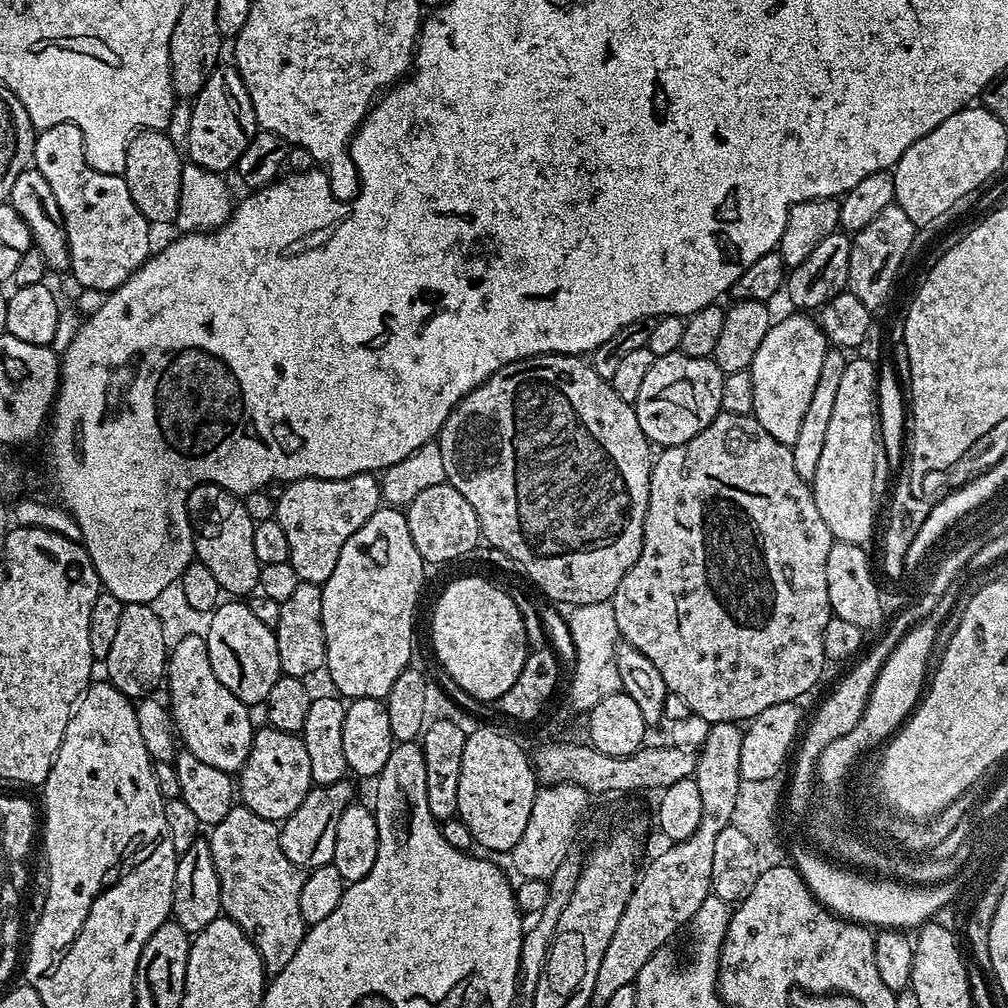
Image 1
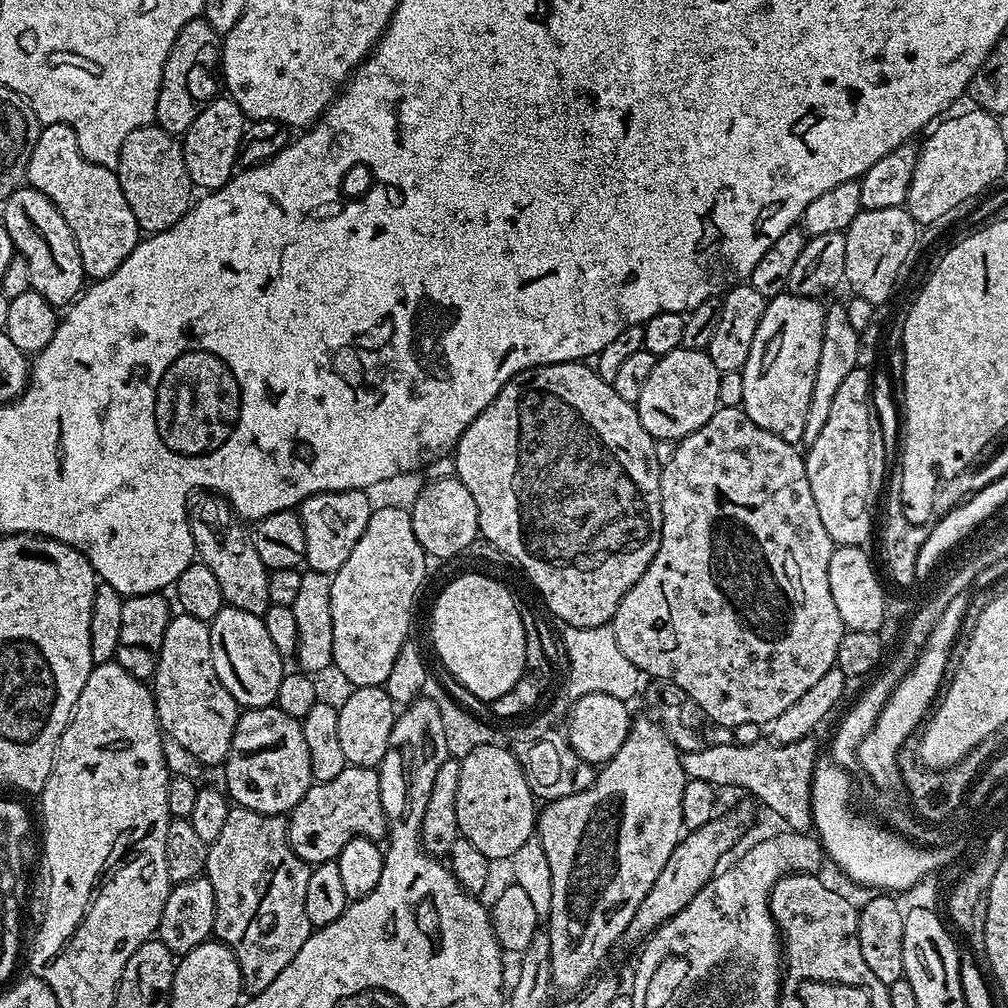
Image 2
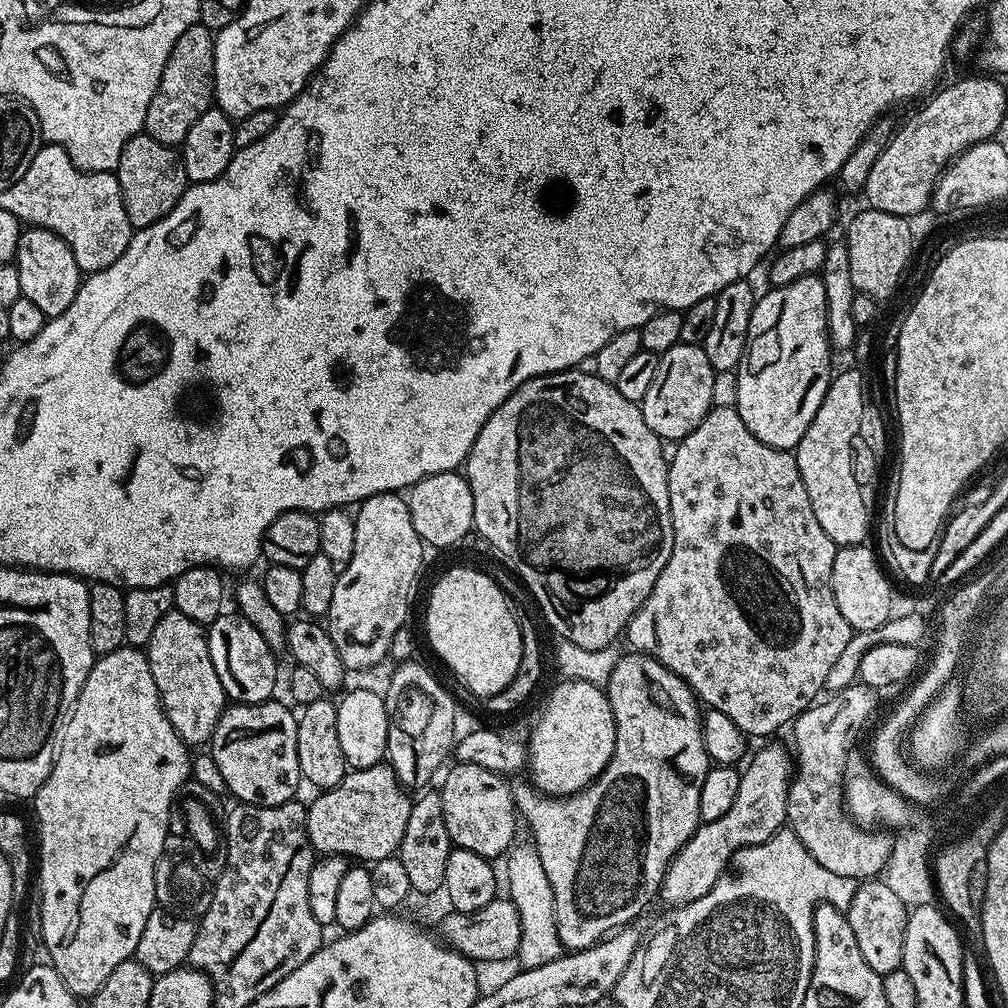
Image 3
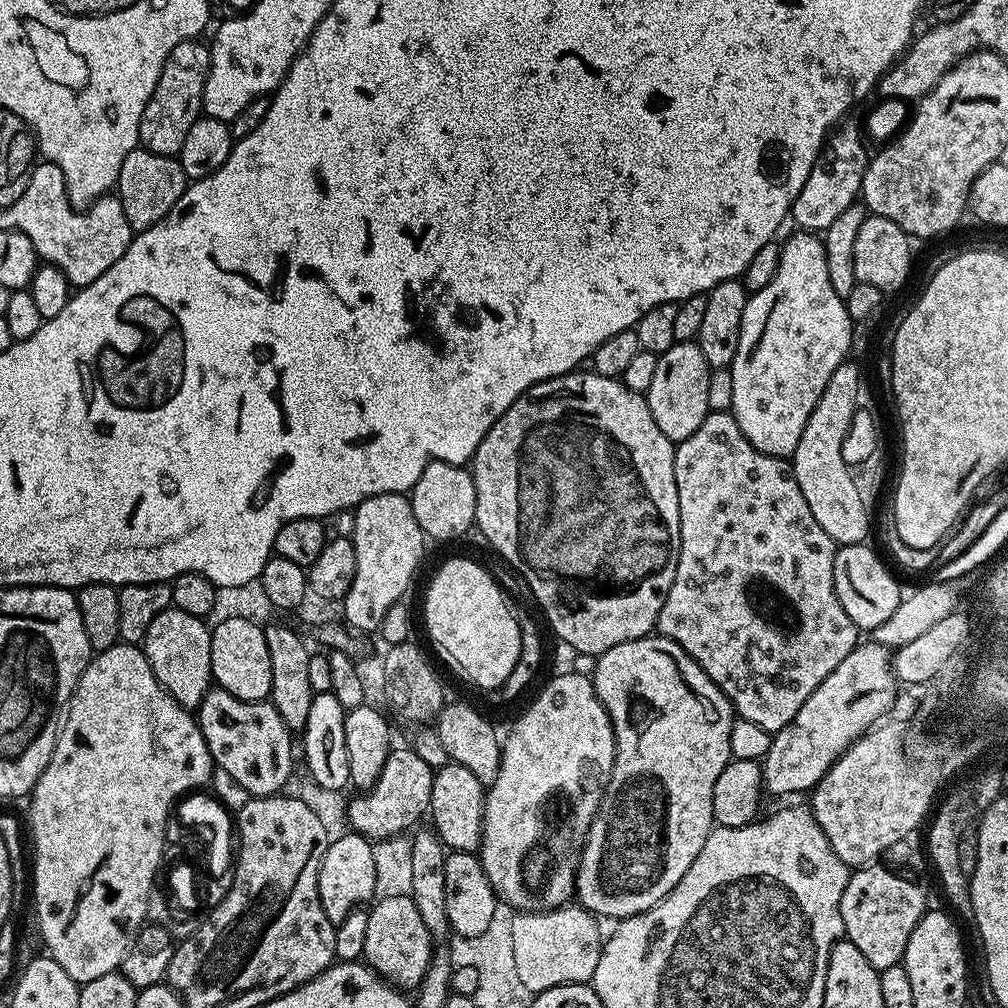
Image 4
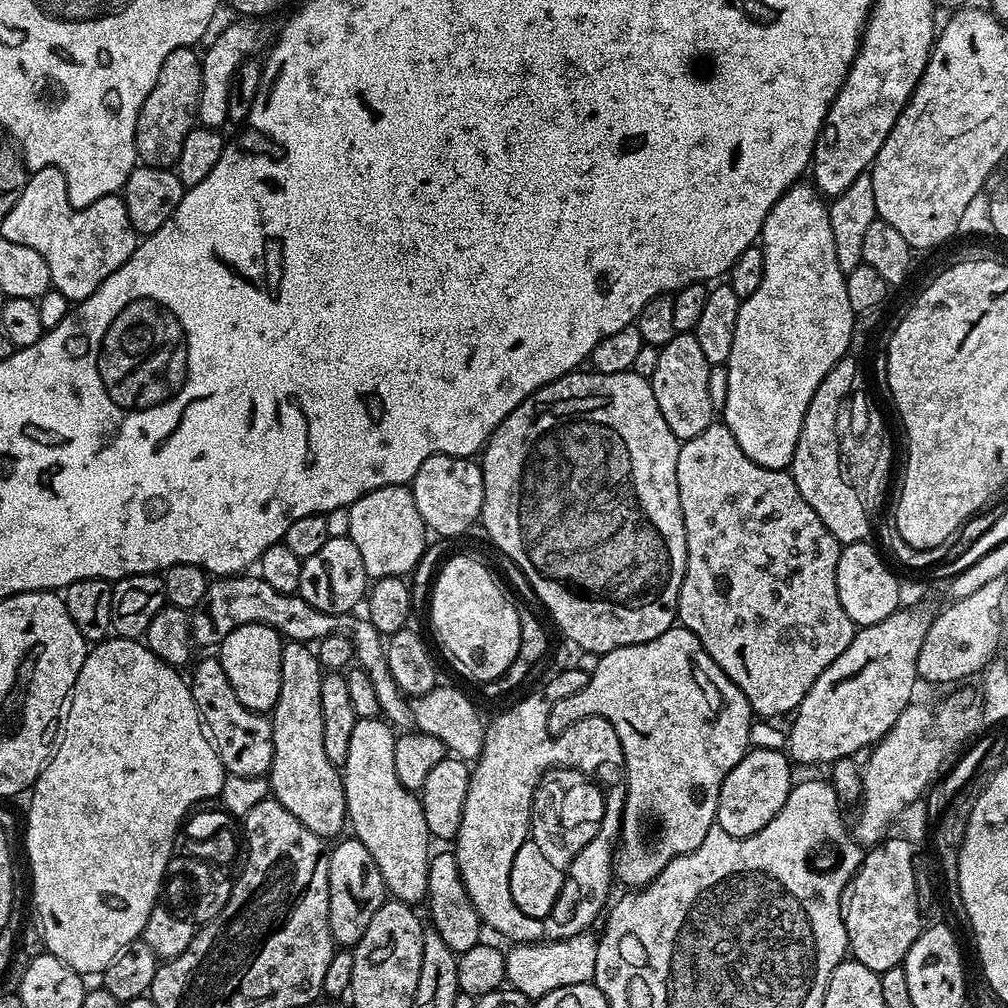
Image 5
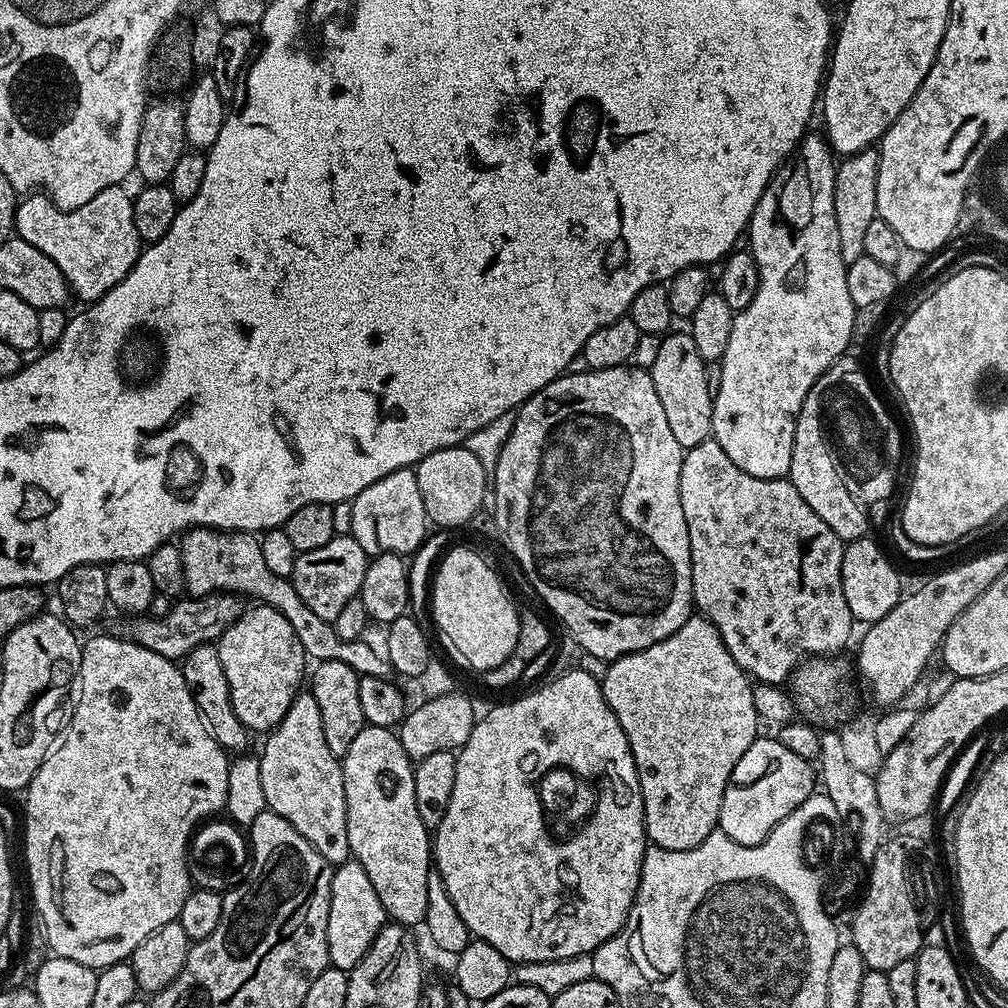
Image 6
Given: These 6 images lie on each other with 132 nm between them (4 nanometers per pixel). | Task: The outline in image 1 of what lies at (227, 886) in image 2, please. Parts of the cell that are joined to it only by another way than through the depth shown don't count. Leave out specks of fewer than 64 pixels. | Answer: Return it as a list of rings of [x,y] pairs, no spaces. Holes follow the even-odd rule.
[[[234,806],[222,822],[211,825],[210,832],[207,841],[218,870],[223,915],[242,926],[269,973],[281,972],[304,941],[306,925],[298,910],[298,894],[302,894],[305,869],[282,854],[277,821],[258,818],[246,807]]]

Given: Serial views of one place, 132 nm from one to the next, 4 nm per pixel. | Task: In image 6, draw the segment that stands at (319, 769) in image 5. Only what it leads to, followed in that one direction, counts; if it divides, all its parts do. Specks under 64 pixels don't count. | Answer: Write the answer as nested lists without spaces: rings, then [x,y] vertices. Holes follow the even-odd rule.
[[[302,690],[294,698],[294,702],[290,706],[290,710],[286,714],[286,718],[282,718],[282,722],[278,722],[278,726],[273,728],[271,732],[263,737],[264,749],[258,752],[260,769],[262,770],[262,794],[266,794],[266,802],[271,811],[277,812],[282,818],[286,818],[286,822],[290,822],[294,826],[294,830],[298,830],[298,834],[302,834],[302,838],[306,838],[318,850],[318,854],[322,854],[322,858],[326,858],[330,862],[343,862],[349,859],[350,842],[348,841],[348,831],[346,830],[346,794],[344,793],[344,770],[341,761],[334,755],[330,754],[330,746],[326,746],[326,737],[322,730],[322,714],[318,714],[318,702],[314,702],[311,691]]]

